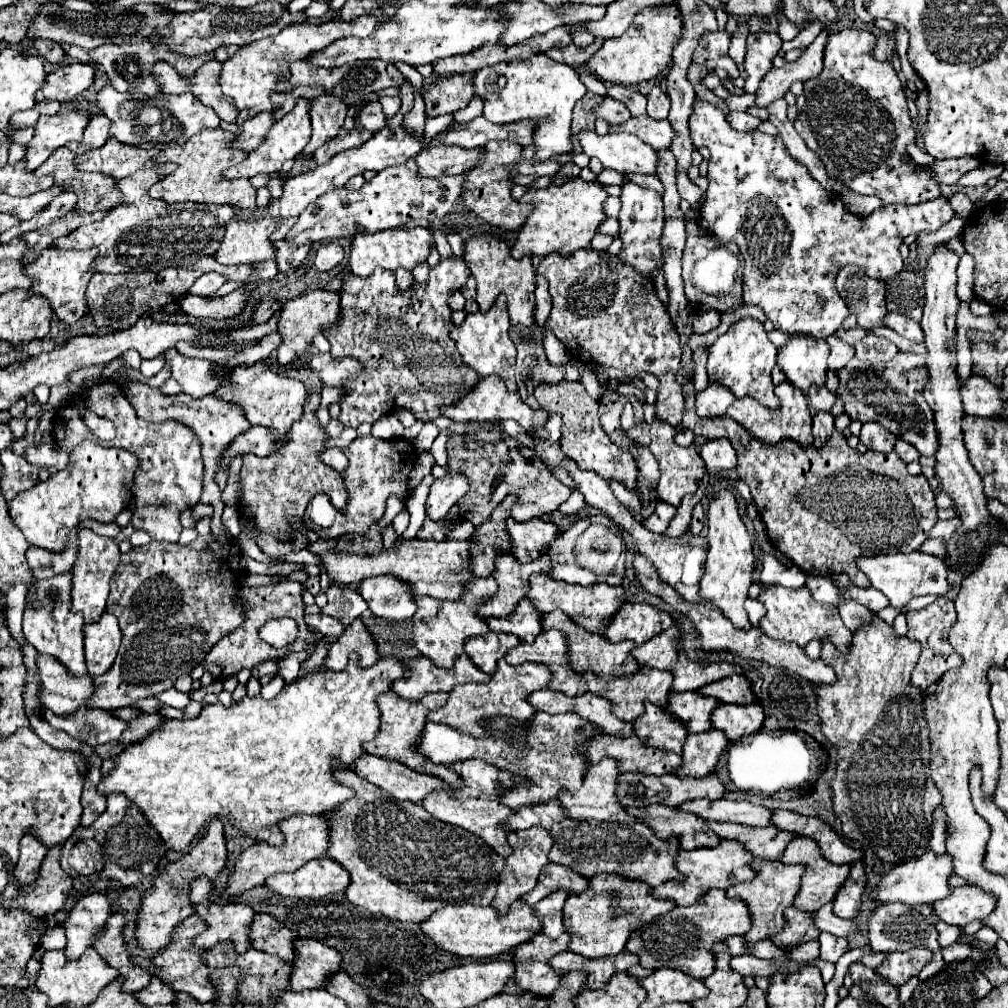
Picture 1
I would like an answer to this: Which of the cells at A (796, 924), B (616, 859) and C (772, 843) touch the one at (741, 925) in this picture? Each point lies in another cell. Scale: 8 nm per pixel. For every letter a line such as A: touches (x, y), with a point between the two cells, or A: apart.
A: apart
B: apart
C: apart

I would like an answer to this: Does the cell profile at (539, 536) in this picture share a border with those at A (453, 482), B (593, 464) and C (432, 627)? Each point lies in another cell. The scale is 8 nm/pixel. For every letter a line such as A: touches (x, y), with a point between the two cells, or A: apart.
A: apart
B: apart
C: apart

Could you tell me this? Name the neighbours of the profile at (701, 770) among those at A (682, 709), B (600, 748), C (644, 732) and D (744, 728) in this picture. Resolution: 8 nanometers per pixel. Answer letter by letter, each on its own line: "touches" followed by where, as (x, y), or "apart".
A: touches (702, 731)
B: touches (680, 765)
C: touches (684, 743)
D: touches (725, 734)

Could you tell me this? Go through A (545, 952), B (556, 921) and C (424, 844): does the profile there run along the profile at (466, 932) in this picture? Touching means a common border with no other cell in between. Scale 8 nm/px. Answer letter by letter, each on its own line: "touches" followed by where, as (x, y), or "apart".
A: touches (525, 941)
B: touches (540, 918)
C: touches (454, 904)

